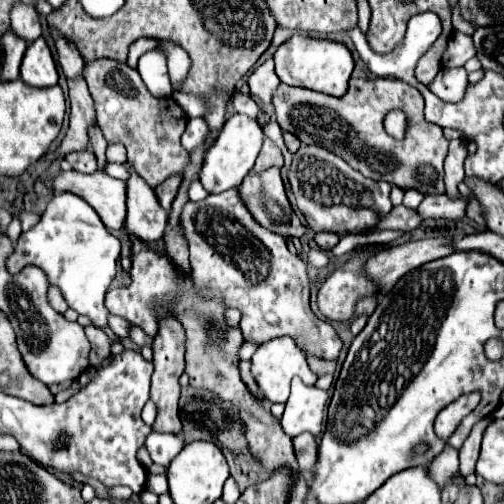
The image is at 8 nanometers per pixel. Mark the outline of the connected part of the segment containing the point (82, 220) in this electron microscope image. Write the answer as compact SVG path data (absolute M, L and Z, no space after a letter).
M60 192L60 194L52 196L40 222L34 228L30 228L28 232L20 234L20 238L16 242L16 250L8 258L8 270L12 274L18 274L24 266L38 266L46 274L48 284L60 288L64 300L68 302L68 306L72 310L88 316L96 328L102 328L102 326L106 326L106 318L108 318L108 310L104 306L104 294L106 294L110 282L114 280L118 256L120 256L120 240L106 230L100 216L96 214L96 210L80 196L76 196L72 192Z

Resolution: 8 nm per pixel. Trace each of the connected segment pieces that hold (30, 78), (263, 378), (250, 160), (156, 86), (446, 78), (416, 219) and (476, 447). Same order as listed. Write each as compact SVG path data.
M44 38L34 40L26 52L24 52L24 60L20 66L20 78L28 84L28 86L38 86L38 88L46 88L46 86L54 86L58 82L58 72L56 72L56 64L52 60L50 48L44 42Z
M284 336L284 338L274 338L262 346L258 346L258 350L254 352L252 356L252 376L262 392L262 396L268 400L268 402L280 402L284 404L288 400L288 394L290 394L290 380L294 376L300 376L304 384L314 384L316 382L316 374L308 368L308 362L306 362L306 356L304 352L298 350L298 346L294 344L292 338Z
M232 114L226 120L226 124L224 124L220 136L216 138L216 142L206 152L204 166L202 166L202 172L200 172L202 186L212 194L240 186L244 176L248 174L248 170L254 166L254 160L256 160L260 146L262 146L262 138L264 138L264 132L254 120L248 120L248 116L242 116L242 114Z
M150 50L140 58L138 72L140 72L140 76L142 76L146 88L150 90L152 96L168 98L172 94L168 68L166 68L166 58L158 50Z
M444 68L430 84L430 90L446 102L458 102L464 96L466 88L468 88L468 72L464 68Z
M394 206L390 216L382 218L380 224L378 224L378 230L384 230L384 228L394 228L394 230L404 230L404 232L410 232L414 228L418 228L422 224L422 218L418 216L418 210L412 210L412 208L406 208L406 206Z
M486 416L486 420L480 420L478 424L474 424L470 436L466 438L466 442L462 444L462 448L458 450L460 452L460 474L462 476L468 476L474 472L474 466L476 466L476 460L478 460L478 452L480 452L480 442L482 442L482 434L486 430L486 426L490 424L490 416Z

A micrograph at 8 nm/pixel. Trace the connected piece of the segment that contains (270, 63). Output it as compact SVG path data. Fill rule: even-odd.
M266 60L264 64L260 64L260 66L252 72L252 76L248 78L250 92L256 94L256 96L262 100L264 108L266 108L266 112L260 110L260 116L258 116L258 122L260 122L260 124L264 124L264 122L268 122L268 120L274 120L272 106L270 106L270 96L272 96L272 92L278 88L278 84L280 84L280 80L278 80L278 76L276 76L276 72L274 72L274 60Z

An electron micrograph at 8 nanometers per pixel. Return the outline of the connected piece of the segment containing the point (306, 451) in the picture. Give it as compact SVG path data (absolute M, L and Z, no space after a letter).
M304 432L294 438L294 450L296 450L296 460L300 464L300 472L310 478L314 464L318 460L318 442L310 432Z

